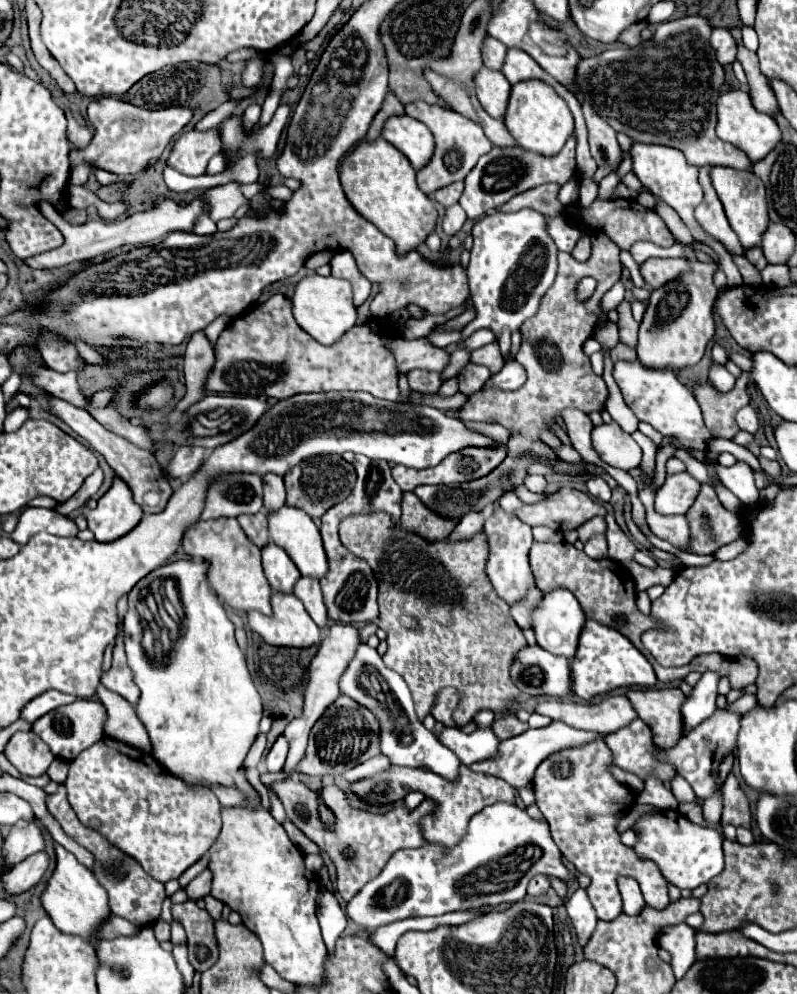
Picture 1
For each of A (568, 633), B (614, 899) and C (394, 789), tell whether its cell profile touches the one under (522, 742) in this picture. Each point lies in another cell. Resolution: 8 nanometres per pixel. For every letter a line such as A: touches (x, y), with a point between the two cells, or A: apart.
A: apart
B: touches (561, 750)
C: touches (494, 776)

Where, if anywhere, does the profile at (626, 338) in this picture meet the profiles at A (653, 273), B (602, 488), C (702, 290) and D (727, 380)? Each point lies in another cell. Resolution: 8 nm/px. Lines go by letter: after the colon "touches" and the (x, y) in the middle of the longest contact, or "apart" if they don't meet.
A: apart
B: apart
C: touches (637, 336)
D: apart

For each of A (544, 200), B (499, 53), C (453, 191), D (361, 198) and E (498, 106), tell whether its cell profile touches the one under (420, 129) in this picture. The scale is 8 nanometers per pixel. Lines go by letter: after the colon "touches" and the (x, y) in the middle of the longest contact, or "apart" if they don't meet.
A: apart
B: apart
C: apart
D: touches (399, 151)
E: apart

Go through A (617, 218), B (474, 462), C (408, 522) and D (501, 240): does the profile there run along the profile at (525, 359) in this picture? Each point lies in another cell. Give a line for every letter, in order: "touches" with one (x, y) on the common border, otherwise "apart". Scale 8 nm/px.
A: touches (609, 237)
B: touches (494, 467)
C: touches (432, 509)
D: touches (544, 293)

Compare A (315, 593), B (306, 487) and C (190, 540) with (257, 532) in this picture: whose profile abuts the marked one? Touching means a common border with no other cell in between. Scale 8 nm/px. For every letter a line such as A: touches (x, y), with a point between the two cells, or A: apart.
A: apart
B: apart
C: touches (246, 535)

